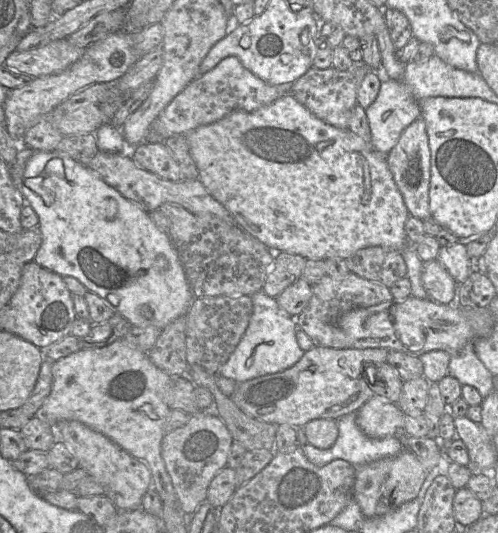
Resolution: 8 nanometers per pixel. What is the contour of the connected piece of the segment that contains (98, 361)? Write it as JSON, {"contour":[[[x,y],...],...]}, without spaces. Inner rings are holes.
{"contour":[[[124,339],[116,340],[115,342],[104,346],[102,348],[96,349],[81,349],[75,353],[68,355],[67,357],[61,358],[52,363],[52,388],[50,394],[41,406],[41,416],[47,421],[51,426],[58,424],[61,421],[78,421],[90,429],[101,433],[102,435],[109,438],[111,441],[120,446],[123,450],[131,454],[132,456],[144,461],[152,475],[152,488],[158,493],[163,504],[174,504],[177,503],[177,494],[172,485],[171,478],[166,470],[165,462],[161,455],[161,443],[163,437],[166,435],[164,433],[163,427],[164,423],[169,415],[171,409],[166,404],[166,396],[168,394],[168,388],[170,387],[170,382],[172,377],[167,375],[165,372],[157,368],[149,359],[147,352],[142,352],[135,349],[133,346],[129,345]]]}

